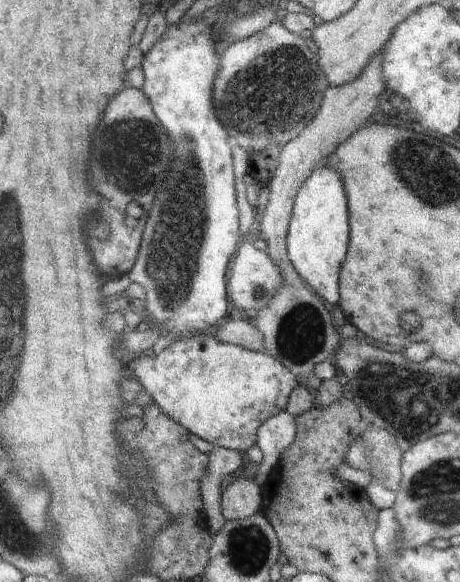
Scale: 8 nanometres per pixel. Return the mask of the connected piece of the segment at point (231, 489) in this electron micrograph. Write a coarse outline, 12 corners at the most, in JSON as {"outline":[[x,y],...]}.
{"outline":[[241,475],[221,492],[226,521],[262,510],[261,487]]}

